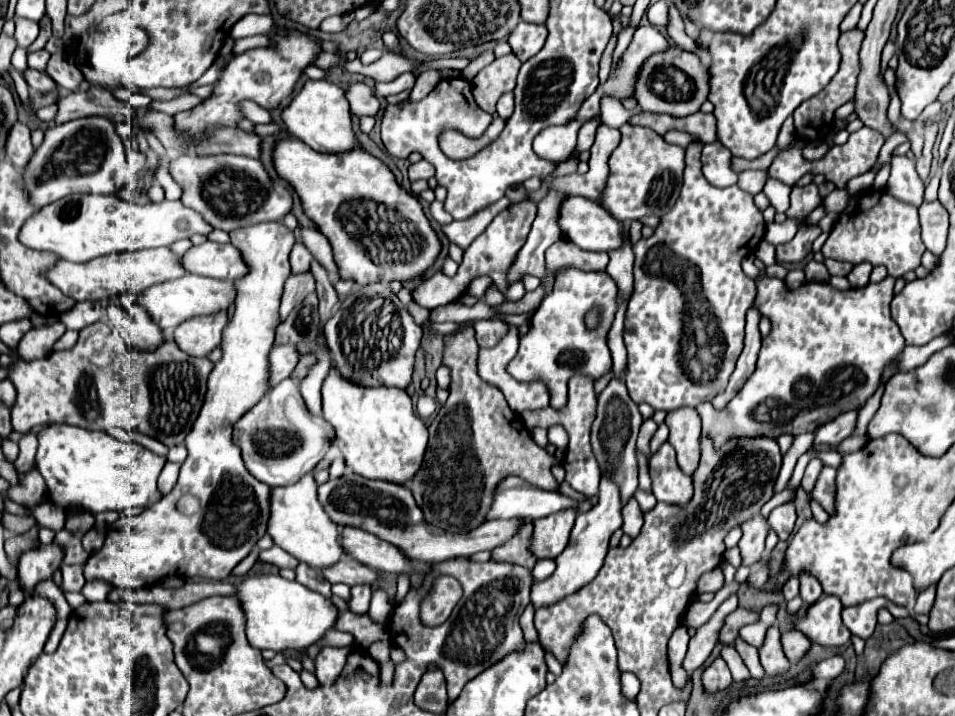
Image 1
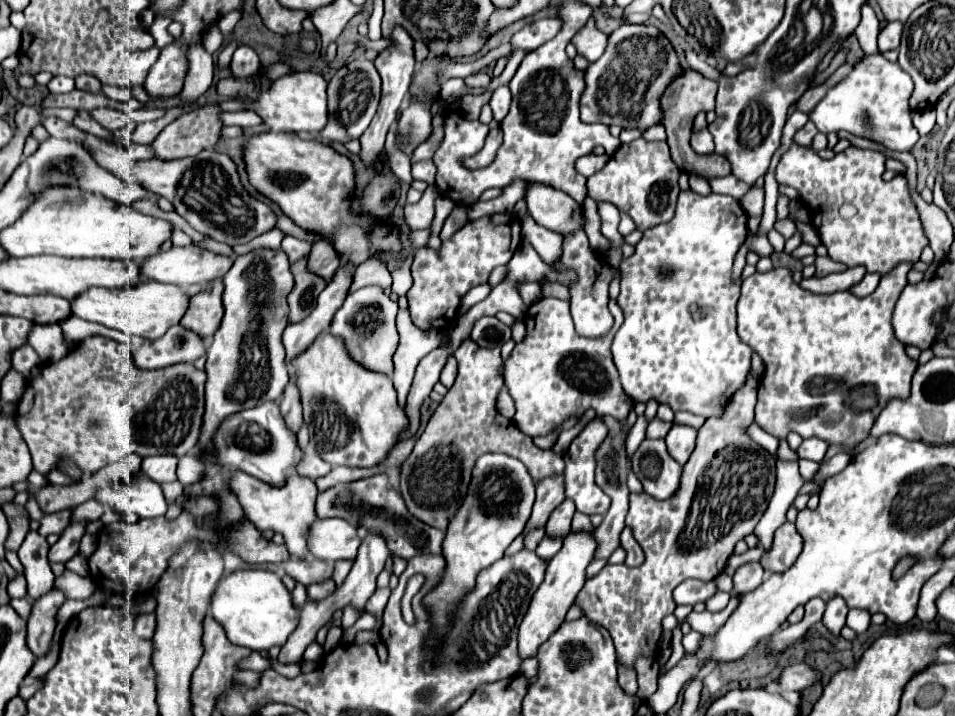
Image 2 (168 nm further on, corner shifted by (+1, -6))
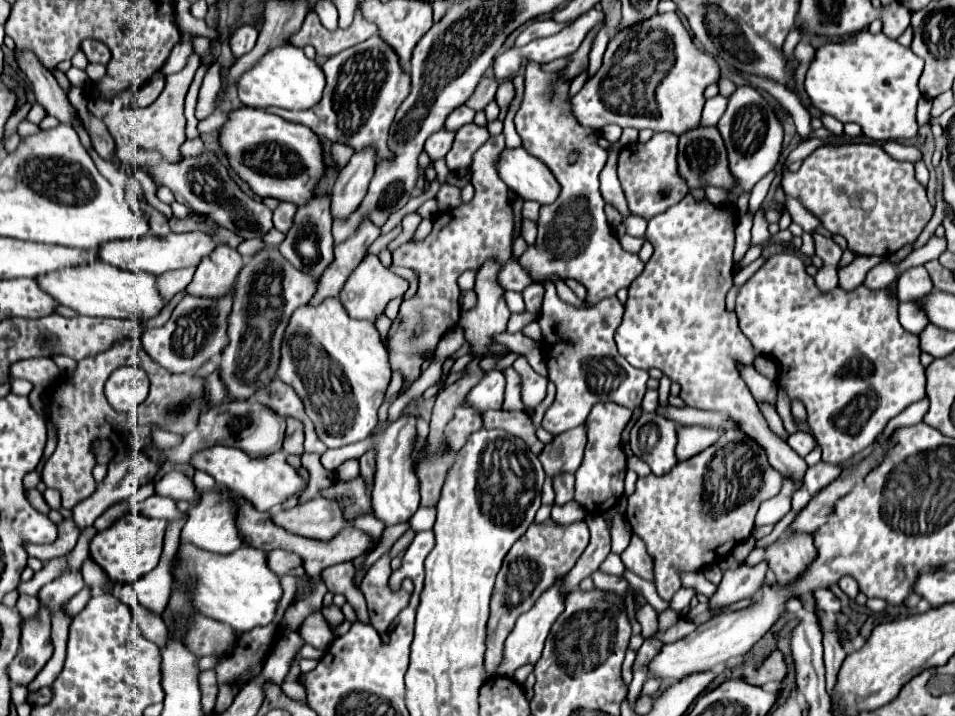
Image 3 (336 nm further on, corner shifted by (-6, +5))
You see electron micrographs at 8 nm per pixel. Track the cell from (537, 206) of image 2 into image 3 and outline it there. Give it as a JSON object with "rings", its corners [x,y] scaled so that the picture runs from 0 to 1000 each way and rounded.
{"rings":[[[547,205],[528,208],[524,225],[519,225],[524,250],[547,278],[563,281],[565,286],[582,281],[586,258],[578,239]]]}

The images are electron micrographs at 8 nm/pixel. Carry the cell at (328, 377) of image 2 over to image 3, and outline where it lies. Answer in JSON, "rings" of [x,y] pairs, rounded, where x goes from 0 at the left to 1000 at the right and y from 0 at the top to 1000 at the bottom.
{"rings":[[[343,415],[335,426],[314,426],[310,437],[306,437],[302,448],[302,459],[297,462],[297,487],[293,487],[293,521],[291,527],[306,538],[314,557],[318,560],[320,580],[327,580],[327,591],[331,596],[333,610],[341,624],[352,627],[373,616],[379,616],[394,596],[394,574],[400,566],[402,546],[408,535],[408,507],[406,490],[398,476],[398,465],[392,451],[381,446],[364,443],[360,426],[356,426],[354,415]]]}

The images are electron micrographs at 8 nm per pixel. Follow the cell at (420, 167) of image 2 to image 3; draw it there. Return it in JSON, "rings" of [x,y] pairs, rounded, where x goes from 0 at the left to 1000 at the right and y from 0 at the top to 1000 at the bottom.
{"rings":[[[461,180],[457,186],[452,186],[444,203],[444,208],[448,211],[450,222],[457,225],[457,222],[463,222],[471,205],[473,205],[473,197],[475,197],[475,183],[469,183],[469,180]]]}

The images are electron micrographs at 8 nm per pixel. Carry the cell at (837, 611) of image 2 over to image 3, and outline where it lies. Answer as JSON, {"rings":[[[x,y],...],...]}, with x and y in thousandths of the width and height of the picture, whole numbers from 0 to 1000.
{"rings":[[[880,806],[877,820],[880,820],[890,837],[894,837],[894,834],[898,831],[898,814],[896,814],[894,806]]]}

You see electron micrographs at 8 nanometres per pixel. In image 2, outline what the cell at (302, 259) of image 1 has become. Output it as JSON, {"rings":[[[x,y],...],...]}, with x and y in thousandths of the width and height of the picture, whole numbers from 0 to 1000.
{"rings":[[[298,330],[296,338],[294,338],[294,346],[303,355],[303,363],[305,366],[311,366],[311,363],[315,363],[315,358],[324,358],[324,352],[326,352],[324,338],[311,335],[307,330]]]}

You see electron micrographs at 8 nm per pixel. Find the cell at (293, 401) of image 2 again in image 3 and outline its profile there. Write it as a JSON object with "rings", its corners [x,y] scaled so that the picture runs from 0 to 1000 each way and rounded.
{"rings":[[[302,585],[295,630],[297,630],[299,635],[316,635],[316,633],[318,633],[318,622],[316,622],[316,619],[318,619],[316,591],[310,588],[310,585]]]}

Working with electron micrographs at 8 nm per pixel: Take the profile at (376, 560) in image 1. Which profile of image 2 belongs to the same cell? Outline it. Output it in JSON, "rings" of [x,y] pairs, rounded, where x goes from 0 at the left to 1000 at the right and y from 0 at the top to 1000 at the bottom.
{"rings":[[[332,726],[324,743],[324,768],[328,779],[340,785],[372,782],[376,763],[376,743],[361,726]]]}

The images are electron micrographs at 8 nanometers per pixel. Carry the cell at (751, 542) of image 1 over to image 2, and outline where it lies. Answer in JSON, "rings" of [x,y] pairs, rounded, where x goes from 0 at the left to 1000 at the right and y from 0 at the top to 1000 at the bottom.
{"rings":[[[782,785],[782,788],[774,791],[772,799],[768,802],[770,827],[778,832],[778,830],[791,824],[799,813],[799,804],[801,804],[801,796],[797,793],[795,785]]]}

